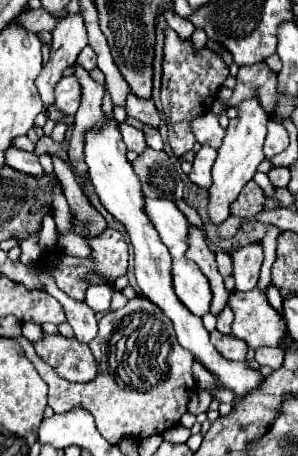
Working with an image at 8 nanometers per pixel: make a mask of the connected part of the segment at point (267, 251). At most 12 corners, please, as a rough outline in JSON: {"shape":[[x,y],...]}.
{"shape":[[268,225],[262,239],[264,260],[258,287],[266,291],[271,268],[276,259],[276,246],[280,229]]}

